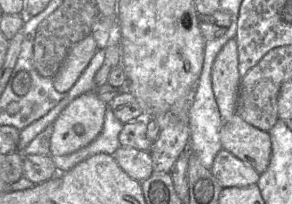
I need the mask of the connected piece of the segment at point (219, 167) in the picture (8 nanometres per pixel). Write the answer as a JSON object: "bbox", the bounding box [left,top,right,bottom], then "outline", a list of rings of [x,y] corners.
{"bbox":[210,149,260,188],"outline":[[[224,149],[217,153],[210,170],[223,188],[257,184],[260,176],[250,165]]]}

